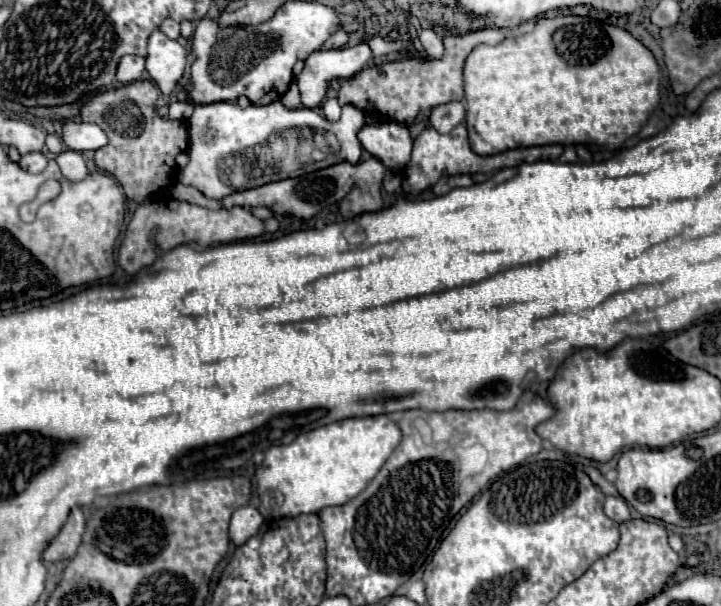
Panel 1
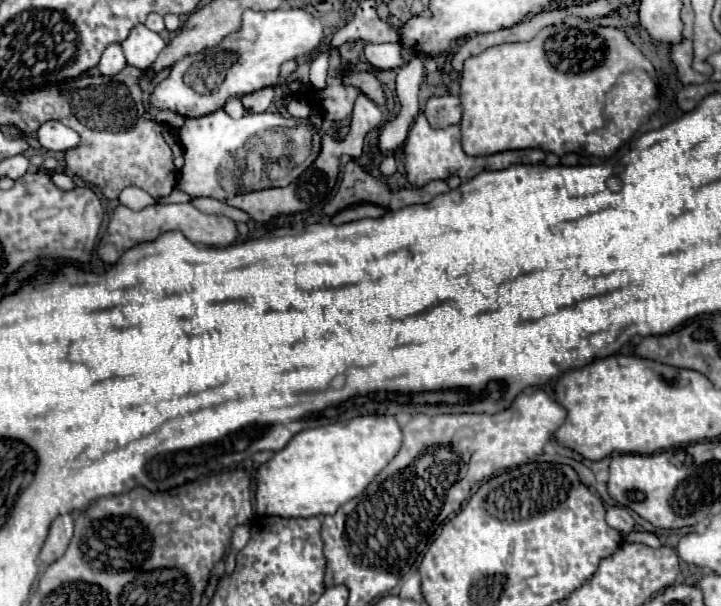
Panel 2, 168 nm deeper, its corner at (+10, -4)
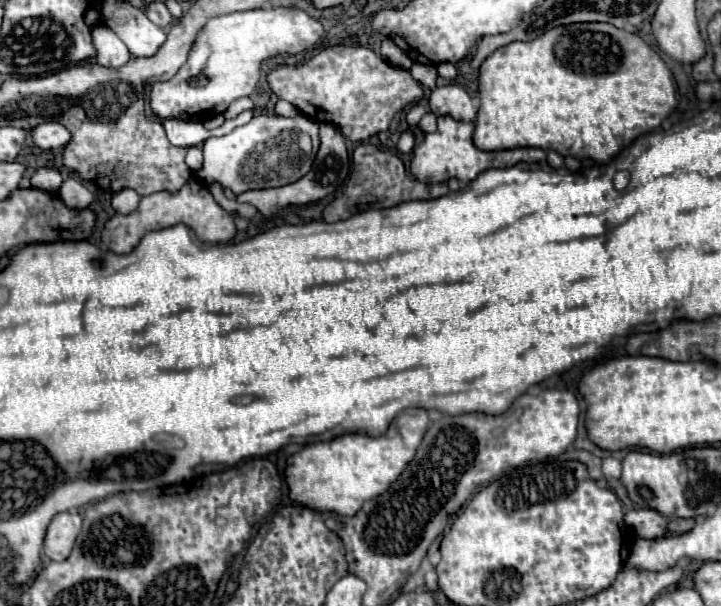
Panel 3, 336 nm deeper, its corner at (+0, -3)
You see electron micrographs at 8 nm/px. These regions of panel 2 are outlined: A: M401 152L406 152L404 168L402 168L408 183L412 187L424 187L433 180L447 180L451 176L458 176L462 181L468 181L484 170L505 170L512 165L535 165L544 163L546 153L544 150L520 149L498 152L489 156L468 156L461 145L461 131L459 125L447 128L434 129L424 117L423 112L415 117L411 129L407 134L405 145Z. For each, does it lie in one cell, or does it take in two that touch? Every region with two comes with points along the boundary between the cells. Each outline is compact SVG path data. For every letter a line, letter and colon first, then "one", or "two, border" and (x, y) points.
A: one

